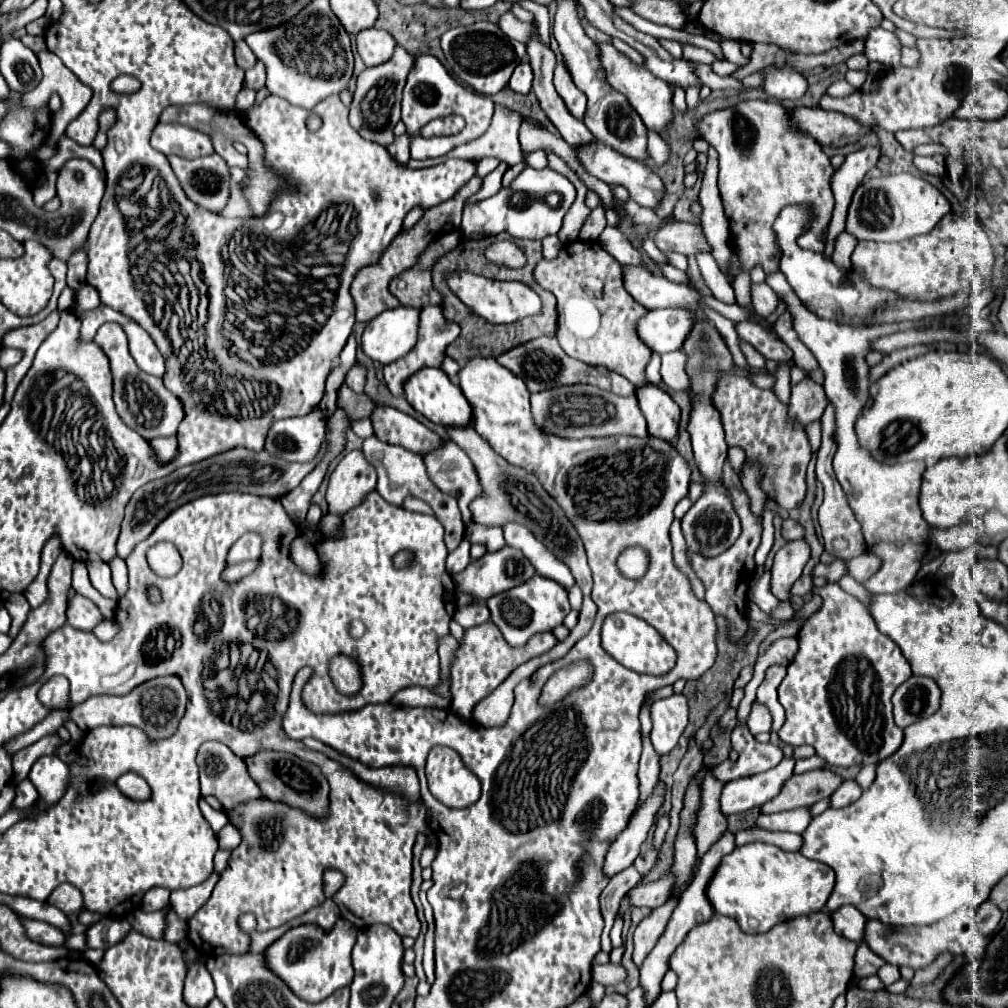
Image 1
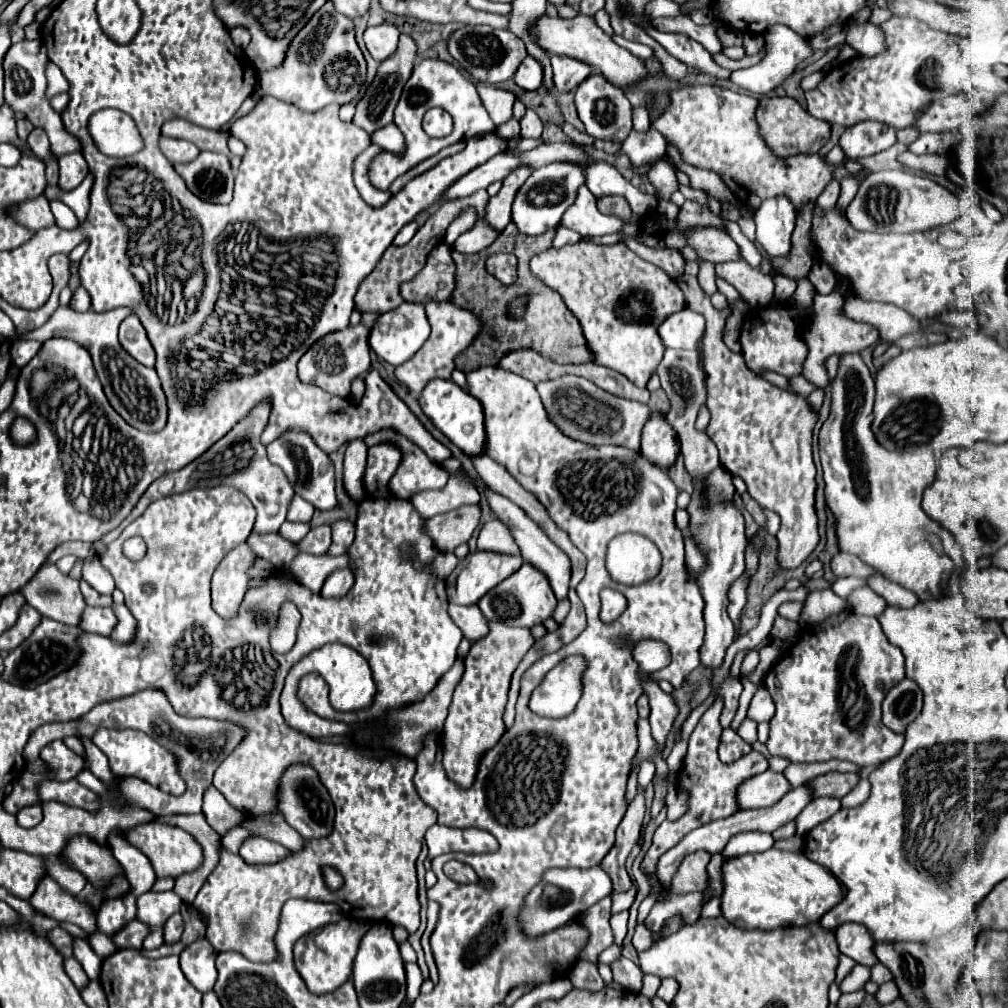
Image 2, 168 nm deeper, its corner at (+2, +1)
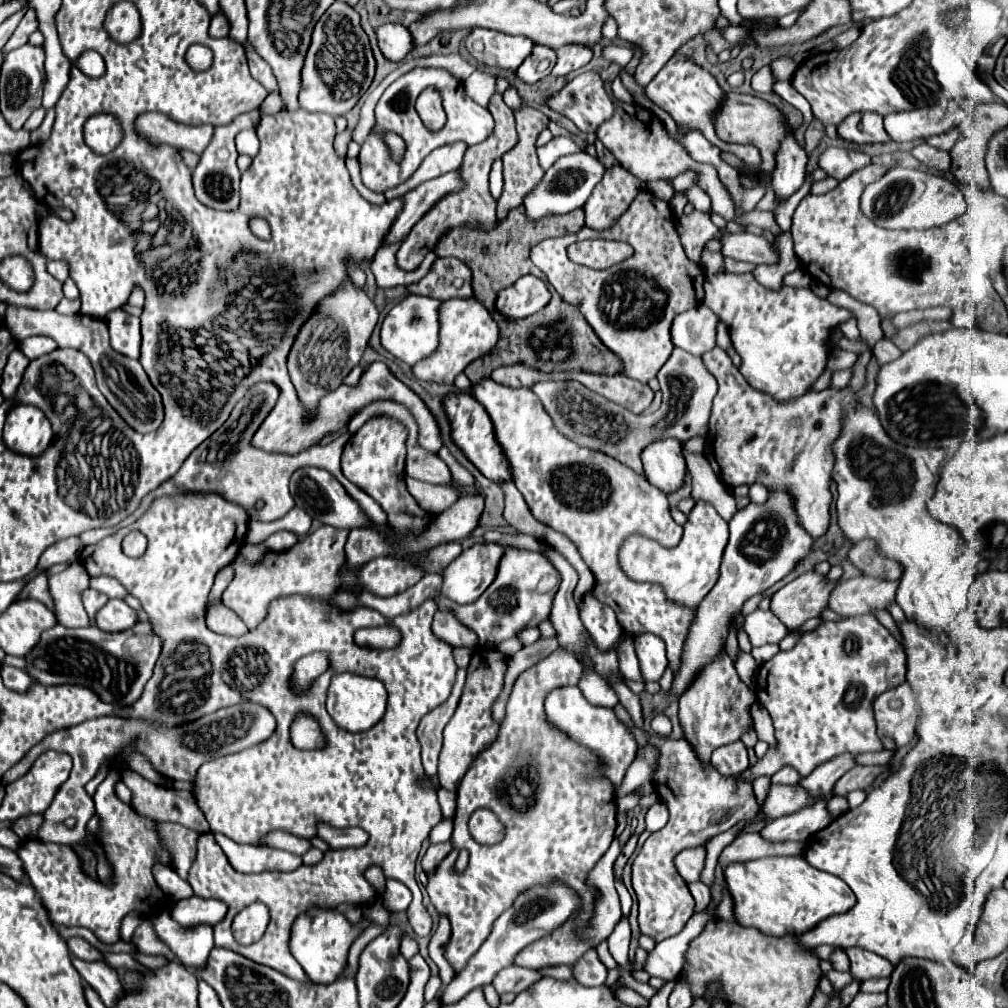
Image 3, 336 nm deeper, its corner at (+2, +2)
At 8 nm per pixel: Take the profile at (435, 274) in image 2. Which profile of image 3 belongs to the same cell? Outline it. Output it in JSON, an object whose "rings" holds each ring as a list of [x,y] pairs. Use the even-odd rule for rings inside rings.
{"rings":[[[438,257],[424,279],[408,285],[414,295],[436,297],[440,301],[452,297],[472,297],[472,271],[456,257]]]}

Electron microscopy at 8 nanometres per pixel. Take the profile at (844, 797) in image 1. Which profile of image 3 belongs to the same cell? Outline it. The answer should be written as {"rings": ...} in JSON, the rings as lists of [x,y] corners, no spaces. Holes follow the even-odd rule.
{"rings":[[[818,801],[816,805],[806,807],[794,815],[768,821],[768,825],[760,831],[760,835],[770,843],[778,843],[778,841],[806,843],[810,835],[822,831],[822,827],[828,827],[830,821],[832,819],[826,811],[826,801]]]}

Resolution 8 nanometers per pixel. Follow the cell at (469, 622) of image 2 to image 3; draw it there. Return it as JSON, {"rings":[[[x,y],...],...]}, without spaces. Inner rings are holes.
{"rings":[[[436,611],[432,629],[434,629],[434,635],[438,635],[438,639],[442,639],[444,643],[452,647],[476,647],[478,645],[478,637],[474,635],[474,631],[458,623],[456,617],[448,611]]]}

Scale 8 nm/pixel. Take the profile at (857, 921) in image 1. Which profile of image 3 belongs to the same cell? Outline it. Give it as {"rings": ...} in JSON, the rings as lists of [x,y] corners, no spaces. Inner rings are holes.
{"rings":[[[858,947],[846,949],[846,955],[850,957],[850,975],[860,983],[868,979],[888,977],[894,969],[888,959],[880,959],[880,955],[874,955]]]}

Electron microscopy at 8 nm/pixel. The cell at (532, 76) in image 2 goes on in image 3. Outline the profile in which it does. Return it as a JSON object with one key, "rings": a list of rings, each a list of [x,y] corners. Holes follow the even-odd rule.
{"rings":[[[534,45],[530,57],[518,67],[518,77],[526,83],[536,83],[540,79],[544,79],[546,75],[550,75],[552,67],[556,63],[556,51],[550,47],[542,47],[542,45]]]}

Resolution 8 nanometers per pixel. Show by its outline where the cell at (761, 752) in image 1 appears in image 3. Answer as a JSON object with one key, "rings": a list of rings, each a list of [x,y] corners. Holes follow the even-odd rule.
{"rings":[[[618,703],[614,707],[616,717],[630,729],[638,743],[638,751],[646,745],[658,749],[658,761],[654,771],[654,787],[660,801],[668,807],[670,819],[664,829],[650,833],[640,853],[632,863],[632,889],[638,897],[638,923],[644,935],[656,939],[656,943],[680,933],[694,913],[695,901],[689,892],[686,881],[678,875],[674,867],[674,855],[682,849],[706,845],[714,835],[728,831],[740,819],[752,819],[758,813],[756,797],[752,785],[720,775],[712,765],[702,765],[692,745],[684,739],[672,741],[658,735],[646,735],[638,729],[628,711]]]}

